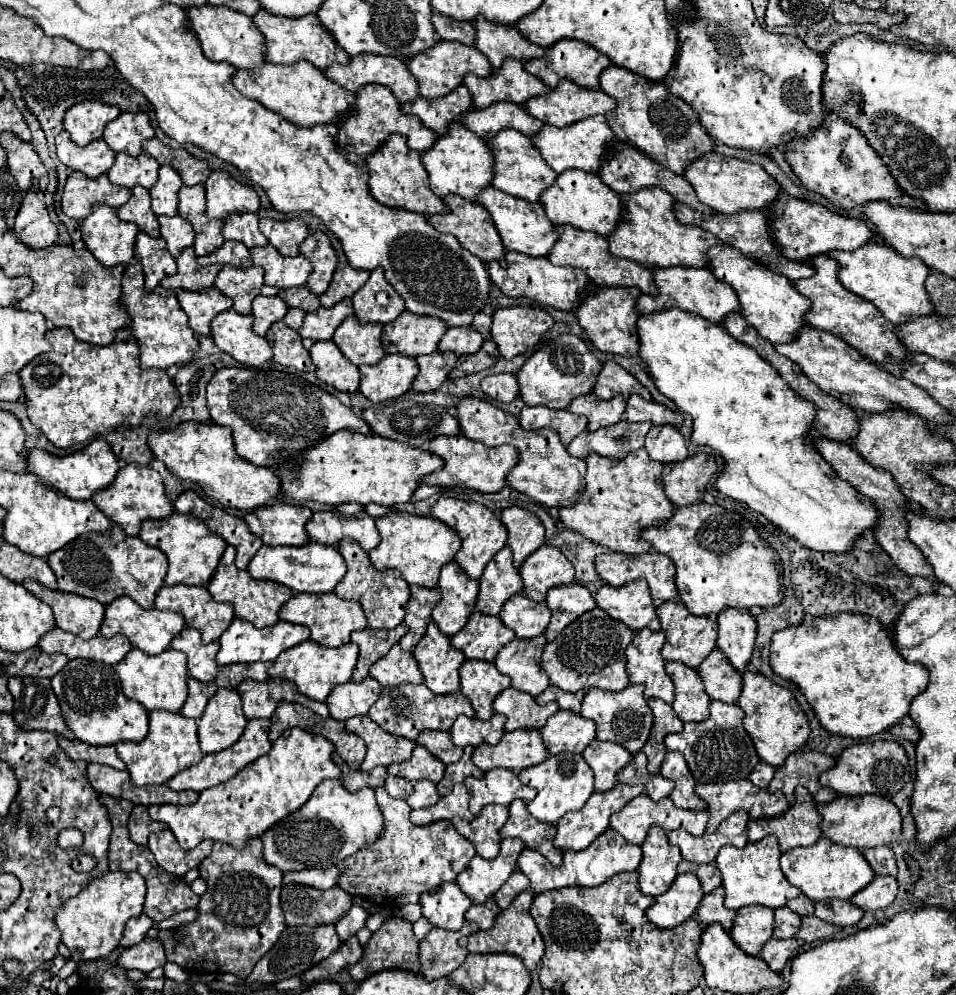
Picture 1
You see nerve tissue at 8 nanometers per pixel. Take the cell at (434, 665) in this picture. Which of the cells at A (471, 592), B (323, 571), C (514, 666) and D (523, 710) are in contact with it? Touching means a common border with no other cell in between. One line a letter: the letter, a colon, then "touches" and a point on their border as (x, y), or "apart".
A: touches (440, 629)
B: apart
C: apart
D: apart

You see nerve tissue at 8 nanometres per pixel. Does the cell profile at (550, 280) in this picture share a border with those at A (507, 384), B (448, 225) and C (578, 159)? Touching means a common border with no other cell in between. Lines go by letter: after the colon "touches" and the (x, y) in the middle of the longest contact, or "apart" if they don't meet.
A: apart
B: touches (498, 260)
C: apart

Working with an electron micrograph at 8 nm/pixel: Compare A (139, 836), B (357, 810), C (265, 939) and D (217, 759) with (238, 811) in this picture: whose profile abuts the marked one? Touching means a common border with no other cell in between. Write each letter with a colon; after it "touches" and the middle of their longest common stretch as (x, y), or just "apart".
A: touches (156, 820)
B: touches (302, 805)
C: touches (233, 846)
D: touches (237, 772)

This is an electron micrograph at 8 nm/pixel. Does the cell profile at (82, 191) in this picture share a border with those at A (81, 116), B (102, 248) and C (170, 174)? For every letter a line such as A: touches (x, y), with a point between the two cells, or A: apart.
A: apart
B: touches (97, 204)
C: apart

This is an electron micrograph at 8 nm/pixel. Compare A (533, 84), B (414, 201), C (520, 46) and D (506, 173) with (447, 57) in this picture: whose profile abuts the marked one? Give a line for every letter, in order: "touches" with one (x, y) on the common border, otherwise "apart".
A: touches (475, 74)
B: apart
C: touches (484, 56)
D: apart

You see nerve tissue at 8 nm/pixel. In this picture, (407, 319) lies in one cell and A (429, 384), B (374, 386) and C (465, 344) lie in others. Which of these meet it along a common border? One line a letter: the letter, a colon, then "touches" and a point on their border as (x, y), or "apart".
A: touches (426, 354)
B: touches (401, 354)
C: touches (441, 338)

